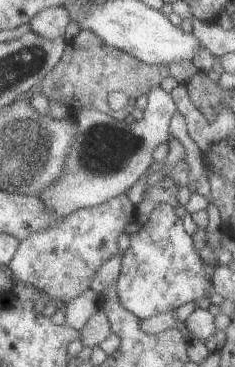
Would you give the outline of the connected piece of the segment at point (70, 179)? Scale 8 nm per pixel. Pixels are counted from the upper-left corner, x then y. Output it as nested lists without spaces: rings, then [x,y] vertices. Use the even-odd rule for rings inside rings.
[[[161,86],[147,94],[147,107],[141,120],[127,124],[96,109],[76,109],[78,134],[67,154],[66,164],[55,183],[39,197],[47,211],[67,217],[73,212],[96,207],[126,193],[148,169],[152,169],[154,150],[171,137],[170,120],[178,112],[172,93]]]

